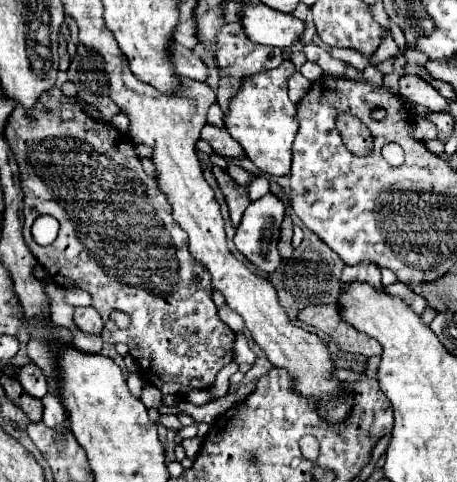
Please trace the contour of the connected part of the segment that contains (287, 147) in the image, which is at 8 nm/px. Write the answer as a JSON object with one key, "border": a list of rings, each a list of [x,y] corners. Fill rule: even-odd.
{"border":[[[286,59],[276,69],[244,77],[236,95],[230,99],[228,111],[224,113],[224,129],[242,145],[248,159],[260,171],[270,175],[290,173],[292,141],[298,131],[296,105],[288,99],[288,77],[292,73],[296,73],[296,67],[290,59]]]}

